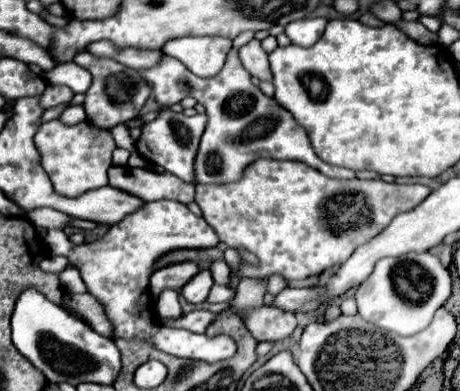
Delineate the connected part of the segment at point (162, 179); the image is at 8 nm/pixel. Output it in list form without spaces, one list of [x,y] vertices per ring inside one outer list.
[[[111,166],[109,168],[109,184],[123,192],[135,194],[137,198],[151,200],[177,200],[183,204],[191,204],[195,196],[195,186],[185,184],[177,176],[169,172],[153,172],[145,168],[129,168],[129,166]]]

